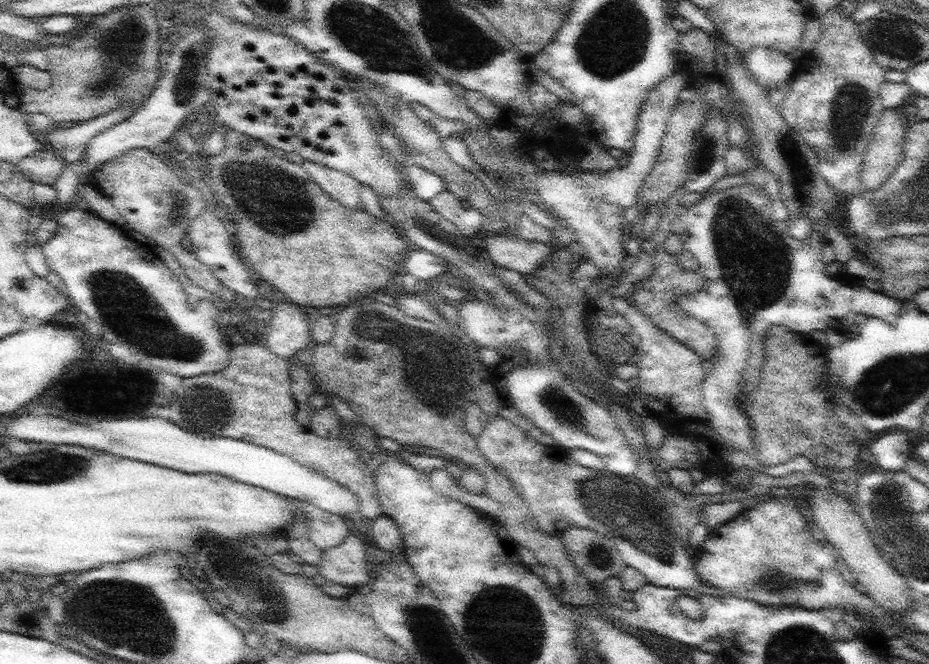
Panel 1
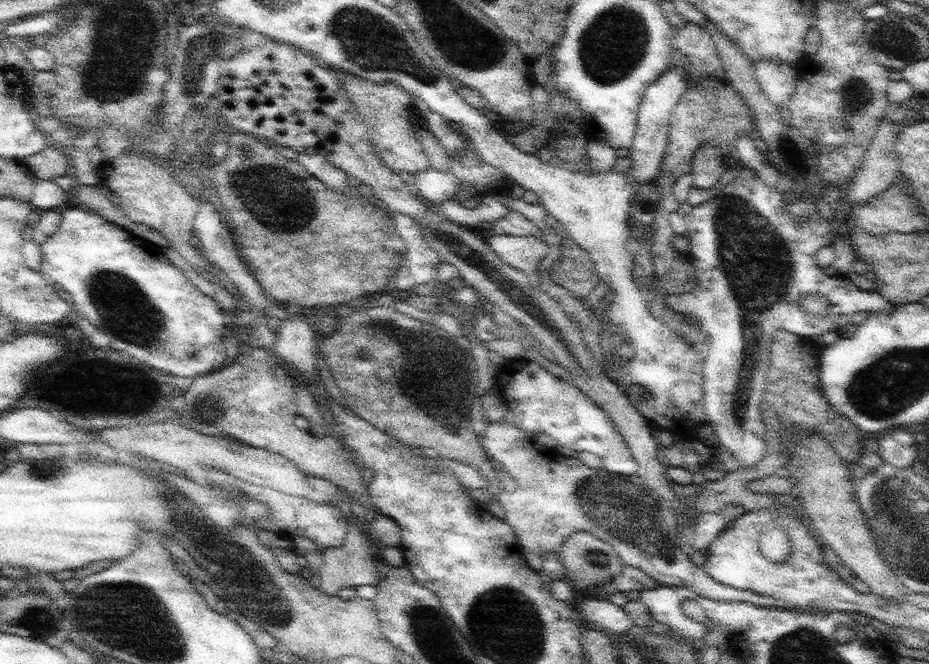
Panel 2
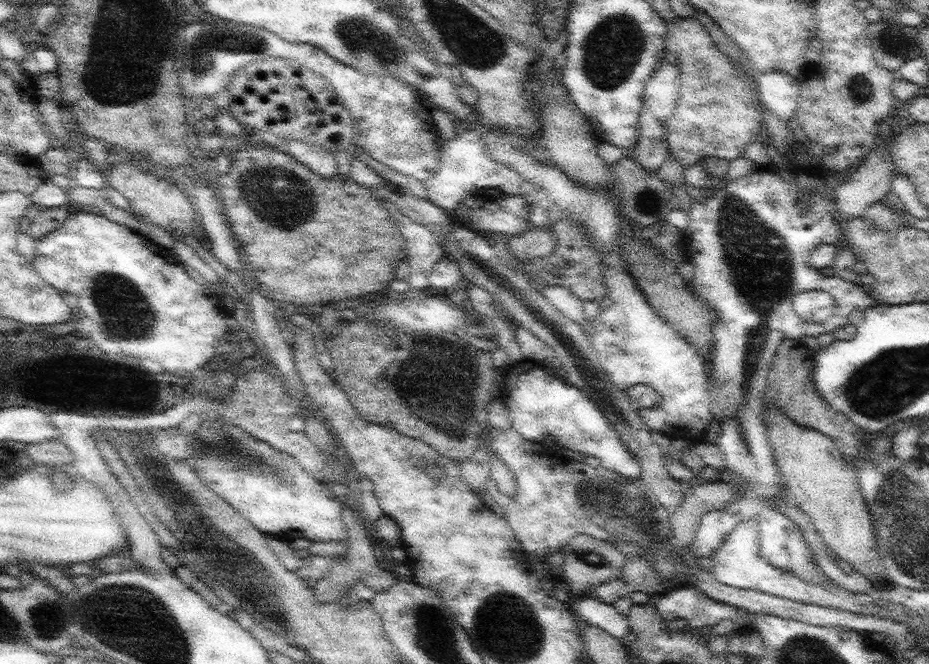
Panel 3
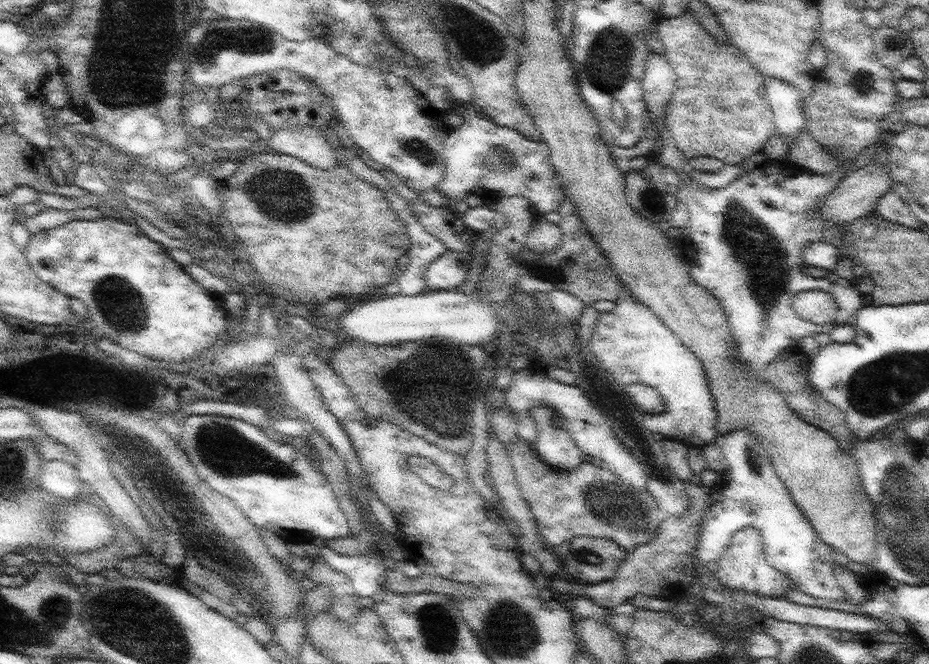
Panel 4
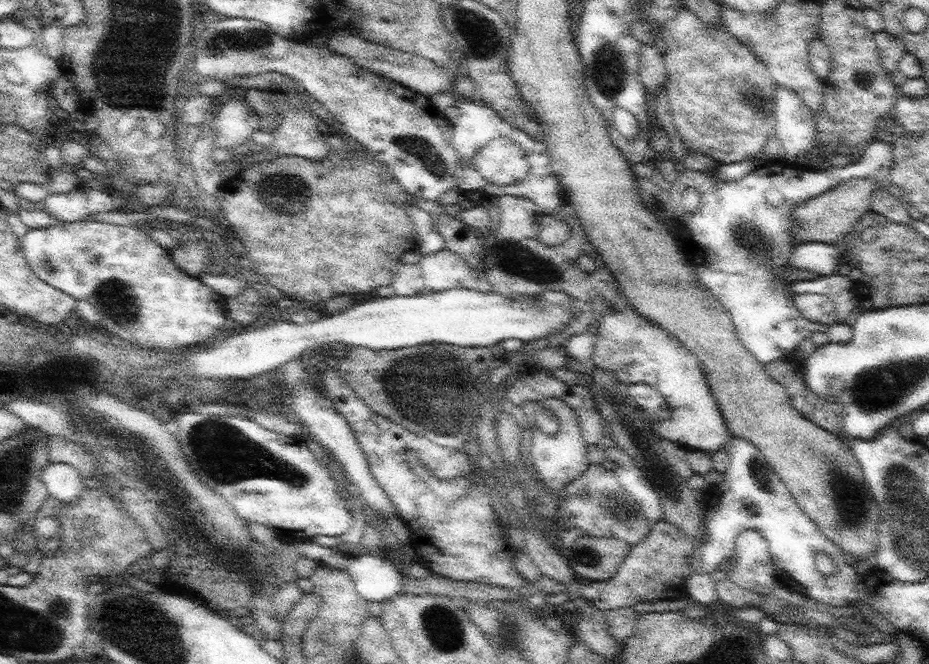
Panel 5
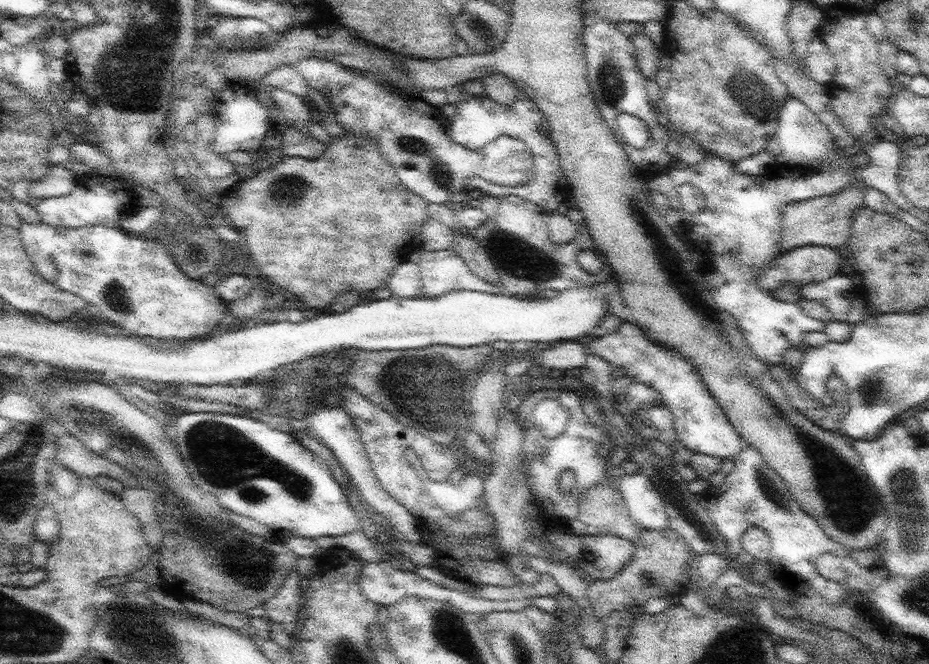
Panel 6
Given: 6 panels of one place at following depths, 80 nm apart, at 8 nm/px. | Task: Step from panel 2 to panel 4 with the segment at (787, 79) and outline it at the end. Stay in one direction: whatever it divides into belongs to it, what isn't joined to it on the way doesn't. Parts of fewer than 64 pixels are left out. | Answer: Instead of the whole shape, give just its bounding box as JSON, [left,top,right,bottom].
[766,77,806,147]

